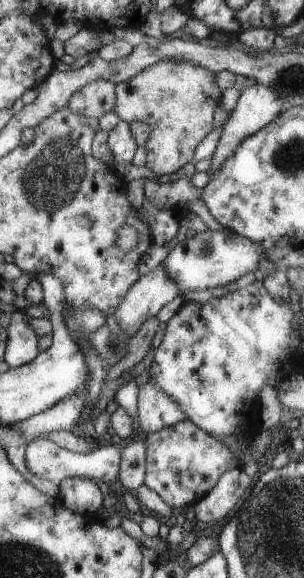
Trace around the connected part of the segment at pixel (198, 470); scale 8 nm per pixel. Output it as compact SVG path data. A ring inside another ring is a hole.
M188 419L142 436L142 440L145 449L143 484L170 508L195 504L216 485L226 470L239 464L234 450L204 433Z

